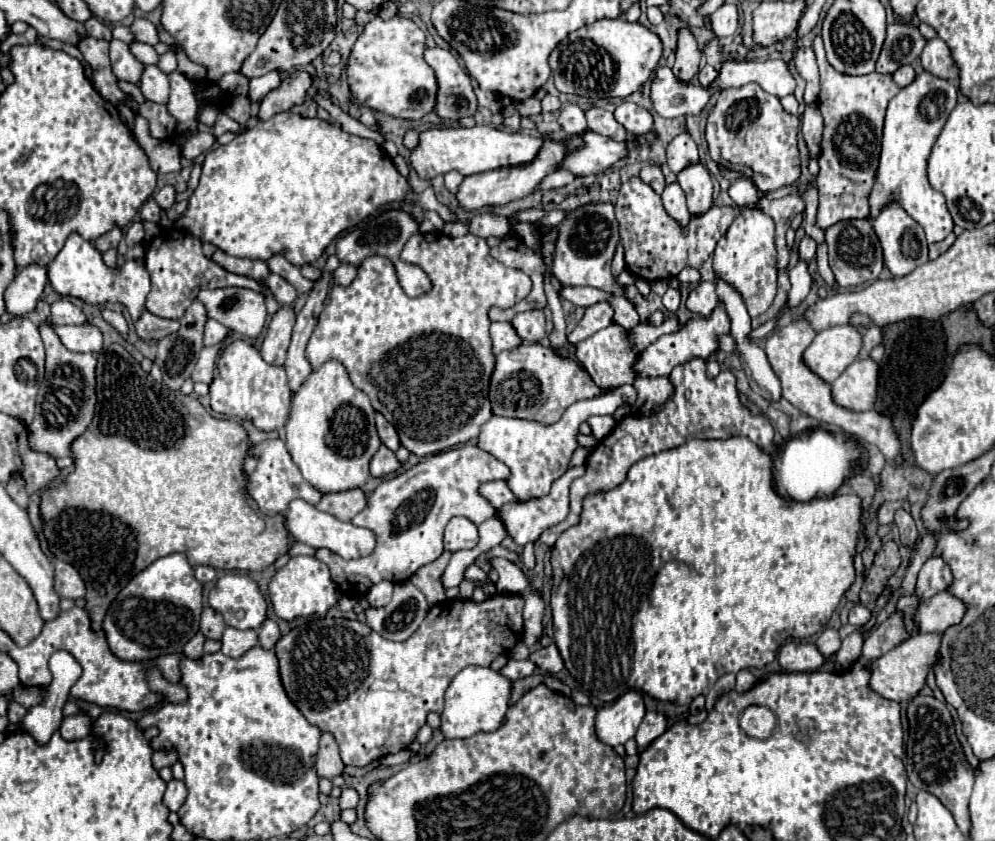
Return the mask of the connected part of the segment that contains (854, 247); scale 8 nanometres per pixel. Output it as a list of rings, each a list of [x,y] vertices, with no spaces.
[[[851,219],[847,225],[839,221],[825,229],[825,241],[829,245],[829,267],[839,283],[839,287],[855,287],[867,281],[875,281],[883,269],[883,253],[879,239],[871,227],[869,219]]]

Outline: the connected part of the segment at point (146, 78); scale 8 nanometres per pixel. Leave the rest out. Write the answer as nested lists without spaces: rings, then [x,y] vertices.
[[[147,65],[143,69],[141,81],[139,81],[139,89],[141,89],[141,93],[143,93],[143,97],[147,101],[153,101],[153,103],[167,103],[169,101],[167,75],[155,65]]]

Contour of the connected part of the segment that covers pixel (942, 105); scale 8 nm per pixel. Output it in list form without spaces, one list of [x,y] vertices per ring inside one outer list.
[[[927,71],[915,77],[915,81],[901,89],[887,107],[885,127],[881,137],[881,157],[873,189],[869,191],[871,219],[881,213],[885,201],[899,203],[923,229],[929,243],[943,241],[953,231],[953,219],[947,211],[943,193],[935,191],[927,181],[927,159],[933,143],[937,141],[949,113],[957,103],[957,89]]]

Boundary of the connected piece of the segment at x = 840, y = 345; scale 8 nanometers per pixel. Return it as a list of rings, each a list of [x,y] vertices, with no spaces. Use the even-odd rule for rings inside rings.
[[[853,325],[831,327],[815,335],[803,353],[803,363],[825,383],[833,383],[861,349],[861,333]]]

